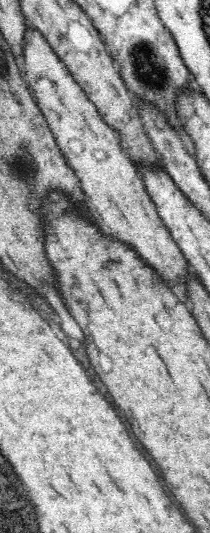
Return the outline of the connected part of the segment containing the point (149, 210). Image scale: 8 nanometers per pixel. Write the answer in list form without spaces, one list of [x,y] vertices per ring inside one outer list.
[[[28,22],[26,23],[25,32],[24,54],[19,62],[20,70],[28,83],[30,92],[31,88],[33,88],[33,92],[37,96],[37,104],[39,104],[39,108],[43,110],[43,114],[47,118],[47,124],[53,136],[55,136],[59,148],[61,148],[63,156],[65,156],[67,165],[77,174],[77,178],[81,182],[81,188],[83,188],[83,192],[87,196],[89,208],[91,208],[93,216],[99,220],[103,232],[109,234],[111,238],[117,238],[117,240],[125,242],[127,246],[131,246],[139,254],[139,258],[143,258],[143,262],[148,264],[149,268],[154,268],[167,284],[171,284],[171,286],[185,286],[185,282],[187,282],[187,268],[192,268],[170,235],[166,224],[158,215],[156,204],[147,192],[137,166],[124,154],[118,134],[101,118],[96,106],[87,98],[79,84],[75,82],[73,75],[68,71],[65,63],[59,60],[55,51],[43,37],[43,34],[37,31],[35,27],[31,27]]]

